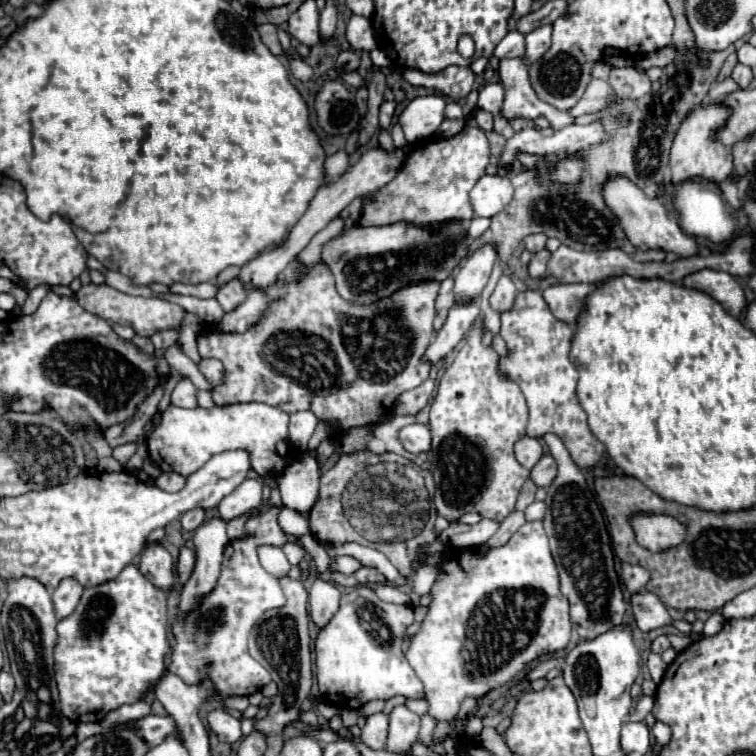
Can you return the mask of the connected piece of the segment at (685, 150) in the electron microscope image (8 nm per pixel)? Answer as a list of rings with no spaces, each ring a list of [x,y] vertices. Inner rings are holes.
[[[719,103],[697,107],[691,111],[691,115],[679,127],[673,147],[671,147],[669,165],[671,165],[671,173],[673,173],[673,183],[681,183],[681,181],[687,181],[693,177],[707,177],[709,181],[721,183],[731,175],[731,169],[733,169],[731,153],[721,143],[709,139],[709,135],[713,131],[717,131],[725,125],[727,117],[729,117],[729,109]]]

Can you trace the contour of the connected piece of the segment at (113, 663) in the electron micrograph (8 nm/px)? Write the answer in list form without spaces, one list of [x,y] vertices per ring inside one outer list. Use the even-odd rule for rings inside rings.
[[[127,565],[115,579],[87,587],[75,611],[57,623],[55,681],[61,695],[61,711],[73,723],[99,723],[109,711],[125,703],[137,703],[157,685],[167,671],[165,659],[171,651],[167,625],[167,593],[153,587],[135,565]]]

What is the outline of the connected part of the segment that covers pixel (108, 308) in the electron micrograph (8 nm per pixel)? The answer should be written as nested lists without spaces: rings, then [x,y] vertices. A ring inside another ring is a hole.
[[[83,285],[77,293],[75,293],[75,299],[79,301],[79,305],[107,321],[113,321],[117,325],[127,325],[131,327],[137,335],[141,337],[151,337],[153,333],[157,331],[165,331],[165,329],[175,329],[175,331],[181,331],[181,321],[183,321],[183,315],[185,315],[185,309],[181,305],[175,305],[167,299],[161,299],[161,297],[135,297],[135,295],[127,295],[127,293],[121,293],[109,285]]]

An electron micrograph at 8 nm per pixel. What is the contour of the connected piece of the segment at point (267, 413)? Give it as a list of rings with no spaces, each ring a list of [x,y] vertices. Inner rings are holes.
[[[237,403],[213,409],[173,407],[173,413],[169,405],[159,427],[149,437],[149,449],[151,457],[159,461],[159,467],[163,471],[175,471],[185,477],[201,469],[213,455],[235,449],[245,449],[249,453],[251,469],[259,477],[265,477],[269,473],[279,475],[295,459],[287,425],[289,415],[285,411],[279,411],[279,407],[265,403]]]

